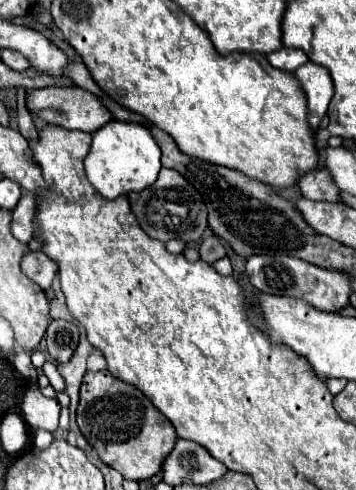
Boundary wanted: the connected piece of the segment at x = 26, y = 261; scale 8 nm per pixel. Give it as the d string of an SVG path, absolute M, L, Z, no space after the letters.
M28 251L22 257L22 271L26 277L30 277L34 283L38 283L42 289L48 289L58 273L56 261L52 261L42 251Z

